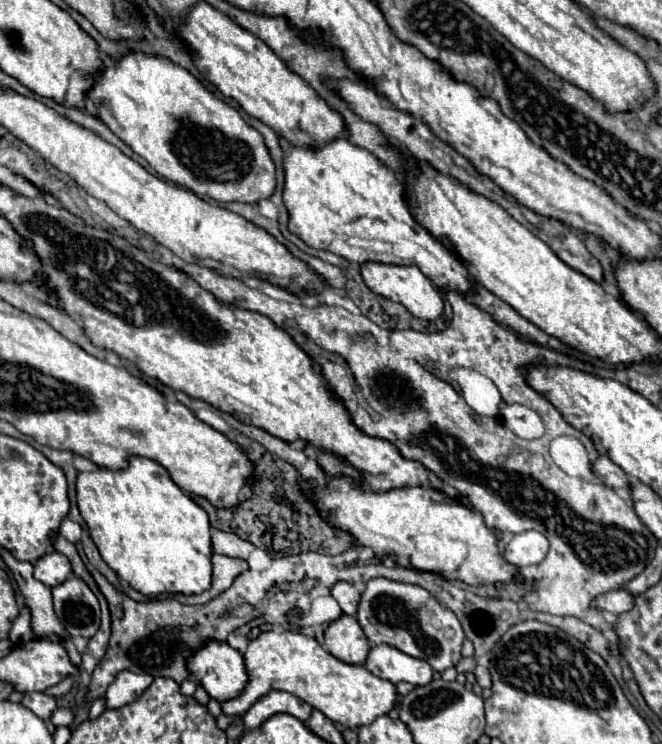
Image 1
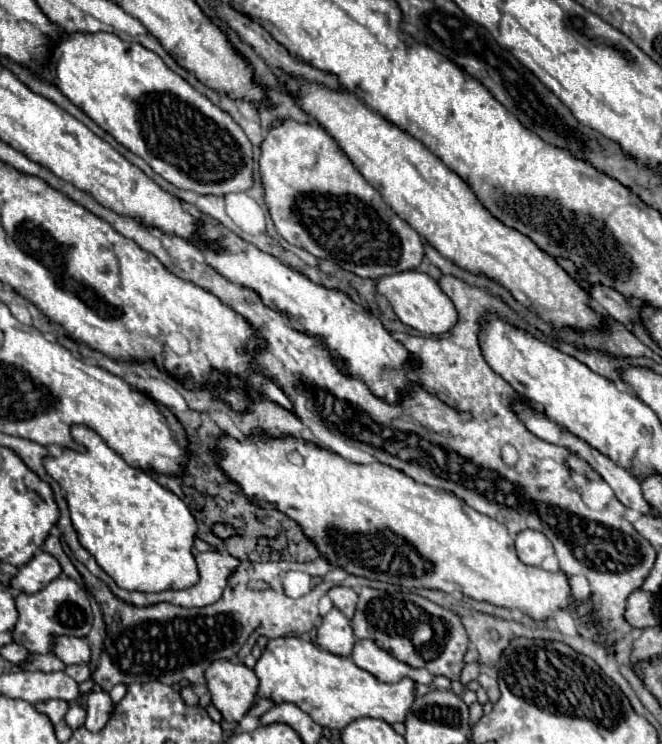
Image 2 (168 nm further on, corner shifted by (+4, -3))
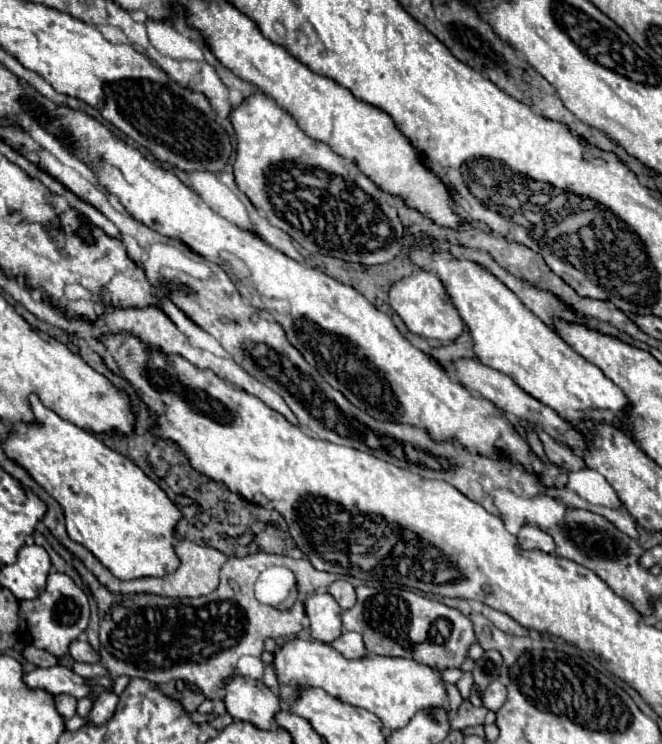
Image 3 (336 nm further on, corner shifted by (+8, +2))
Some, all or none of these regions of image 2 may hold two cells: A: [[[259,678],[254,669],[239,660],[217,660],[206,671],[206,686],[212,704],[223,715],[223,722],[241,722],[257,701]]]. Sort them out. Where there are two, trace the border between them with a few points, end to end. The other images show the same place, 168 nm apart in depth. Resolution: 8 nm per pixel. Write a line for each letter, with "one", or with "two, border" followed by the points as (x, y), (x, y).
A: one

